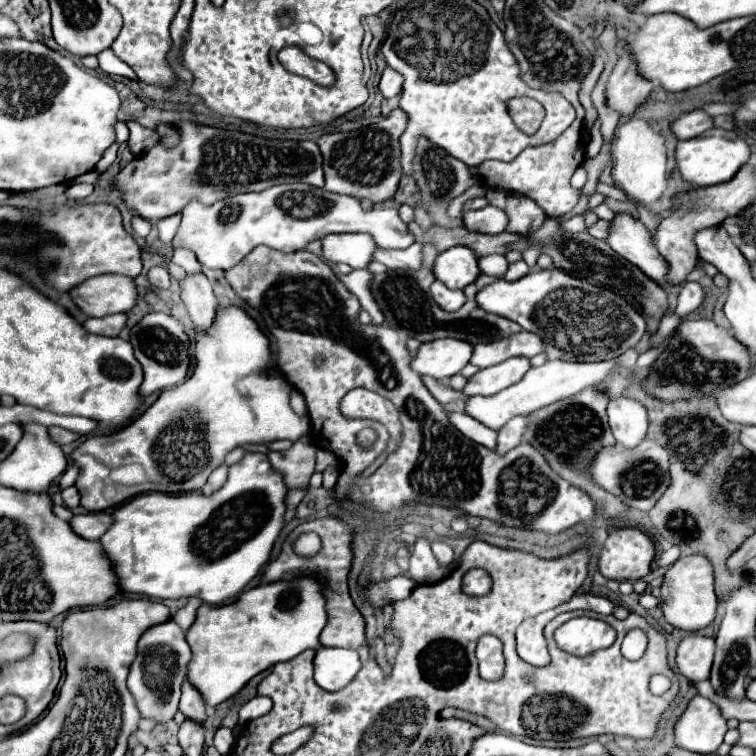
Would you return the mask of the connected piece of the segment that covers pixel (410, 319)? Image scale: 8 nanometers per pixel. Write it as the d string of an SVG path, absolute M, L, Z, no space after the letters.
M424 244L422 254L424 254L424 260L422 260L422 268L418 272L388 270L384 274L374 274L372 294L374 294L380 310L386 316L386 324L390 324L392 328L400 328L400 330L404 328L406 334L410 338L416 338L418 342L430 342L430 340L438 340L438 338L458 338L458 340L466 340L470 344L478 344L478 342L494 342L494 340L512 336L522 330L518 324L514 324L508 318L480 310L472 300L468 300L456 312L444 312L430 298L430 284L434 282L432 264L438 256L438 250L434 248L434 244Z

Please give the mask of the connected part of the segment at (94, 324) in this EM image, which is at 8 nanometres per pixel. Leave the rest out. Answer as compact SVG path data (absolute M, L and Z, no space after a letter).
M112 314L112 316L102 316L102 318L88 318L82 326L90 334L118 336L124 324L126 324L126 314Z

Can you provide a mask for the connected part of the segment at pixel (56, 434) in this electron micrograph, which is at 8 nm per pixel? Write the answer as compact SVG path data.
M50 426L50 428L48 428L48 434L50 434L50 438L52 438L56 444L60 444L60 446L70 444L70 442L74 442L74 440L80 438L80 434L74 434L74 432L70 432L70 430L66 430L66 428L60 428L60 426Z

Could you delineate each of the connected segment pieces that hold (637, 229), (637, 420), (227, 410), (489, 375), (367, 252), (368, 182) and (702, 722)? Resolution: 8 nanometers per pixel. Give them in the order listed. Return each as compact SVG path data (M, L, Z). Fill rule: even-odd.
M616 212L610 222L606 244L610 244L610 248L614 248L614 252L618 252L622 258L636 264L642 272L646 272L646 276L656 280L660 286L666 284L664 276L668 264L654 248L652 236L640 220L632 218L630 214Z
M630 398L612 400L608 404L610 428L618 444L624 448L636 448L646 438L646 410L640 402Z
M220 306L212 324L206 330L194 328L196 346L194 346L194 370L188 380L180 386L166 388L160 392L158 400L130 426L110 434L110 436L92 436L87 438L72 454L76 464L78 478L76 488L80 492L80 504L90 512L100 512L104 508L114 508L116 504L126 502L128 498L142 492L194 492L200 490L210 472L224 464L226 454L236 446L246 444L270 444L274 440L298 440L308 434L310 420L292 412L288 406L288 384L282 378L268 378L264 372L270 364L270 340L260 330L258 322L238 306ZM124 464L140 464L146 470L150 482L138 486L122 486L110 482L110 470Z
M510 358L504 360L502 364L484 368L480 372L476 372L468 384L464 386L462 392L466 392L466 396L494 396L500 390L516 384L518 380L522 380L522 376L530 370L530 360L526 358Z
M330 234L322 238L322 256L334 264L366 268L376 250L370 234Z
M396 108L386 118L352 132L326 132L318 138L322 152L322 168L326 178L326 190L348 194L354 198L370 198L374 204L390 200L400 184L400 136L404 134L408 116L404 110Z
M694 696L674 724L674 742L678 748L690 752L714 754L726 730L726 720L720 716L716 704L710 704L710 700L702 696Z

